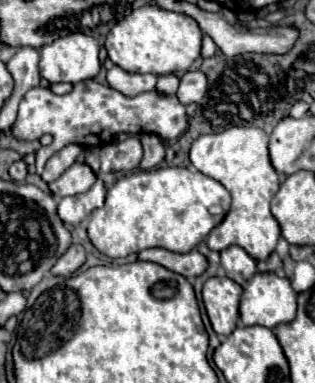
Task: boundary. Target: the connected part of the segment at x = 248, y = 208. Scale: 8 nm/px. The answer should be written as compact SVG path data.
M242 126L228 128L226 132L200 136L190 148L192 166L218 180L232 196L232 204L224 220L208 234L210 250L224 250L228 246L240 246L254 260L266 260L280 238L280 226L270 212L270 200L278 192L278 174L268 158L268 134L262 128Z

